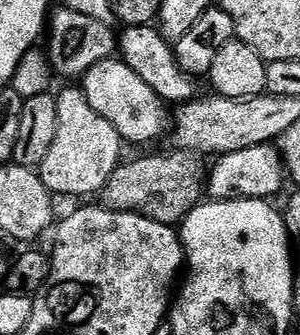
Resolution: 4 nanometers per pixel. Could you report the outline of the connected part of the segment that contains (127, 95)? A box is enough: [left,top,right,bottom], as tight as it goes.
[80,57,167,143]

